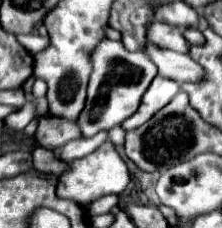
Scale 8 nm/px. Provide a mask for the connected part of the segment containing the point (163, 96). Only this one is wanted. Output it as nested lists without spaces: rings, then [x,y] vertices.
[[[160,75],[154,77],[154,81],[150,83],[150,89],[146,89],[146,93],[142,97],[142,105],[138,107],[138,111],[132,117],[128,117],[122,123],[122,129],[124,131],[132,131],[132,129],[144,125],[146,121],[150,121],[150,117],[156,111],[160,111],[164,105],[168,105],[178,91],[180,91],[180,85],[176,81],[164,79]]]

